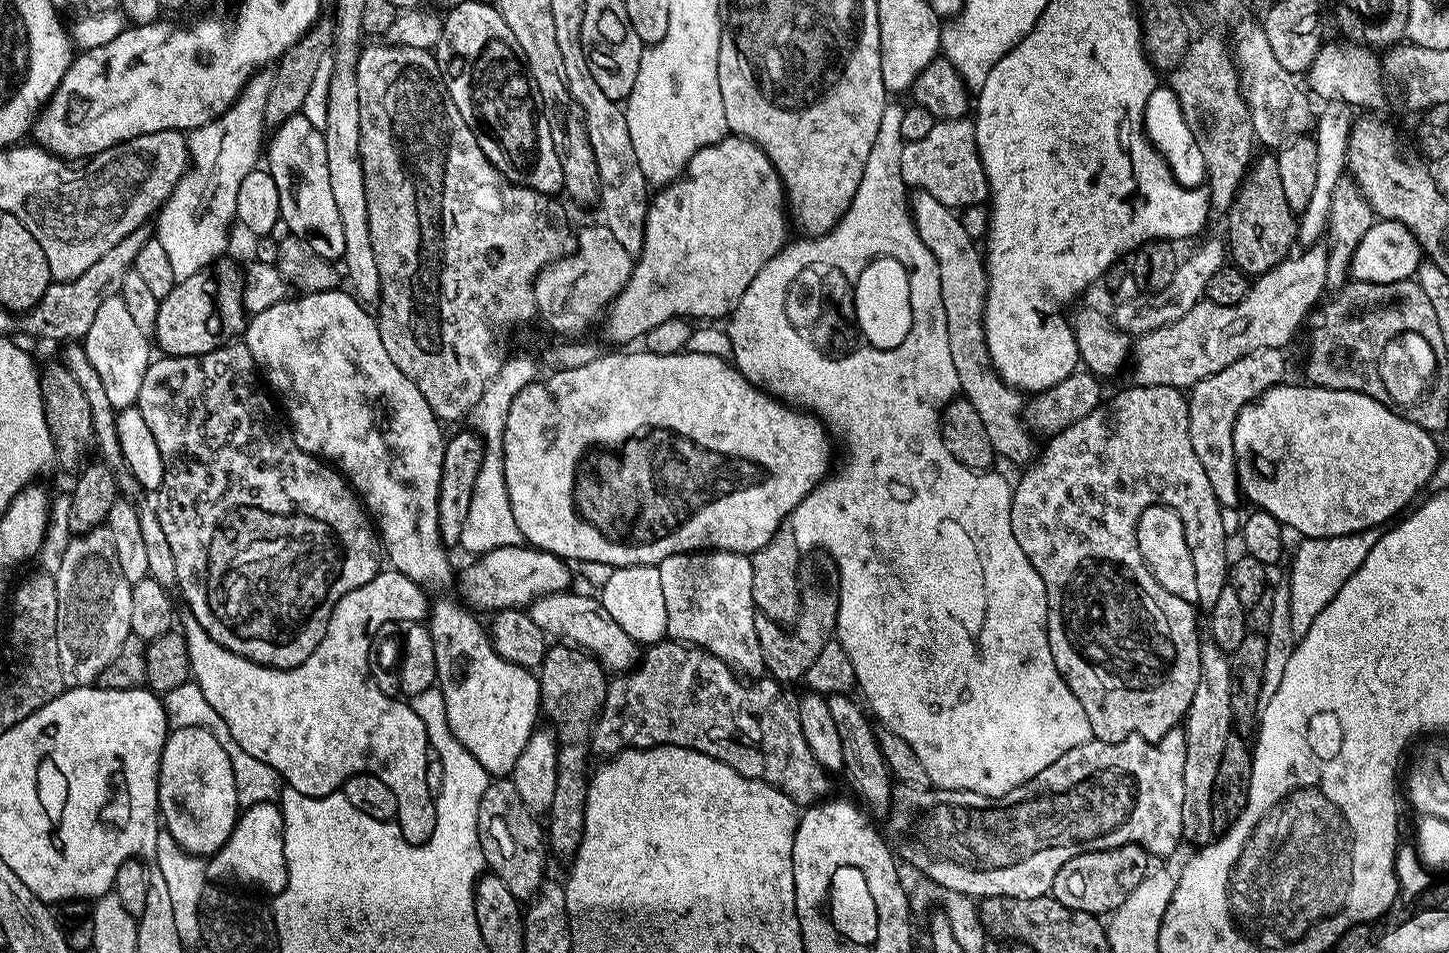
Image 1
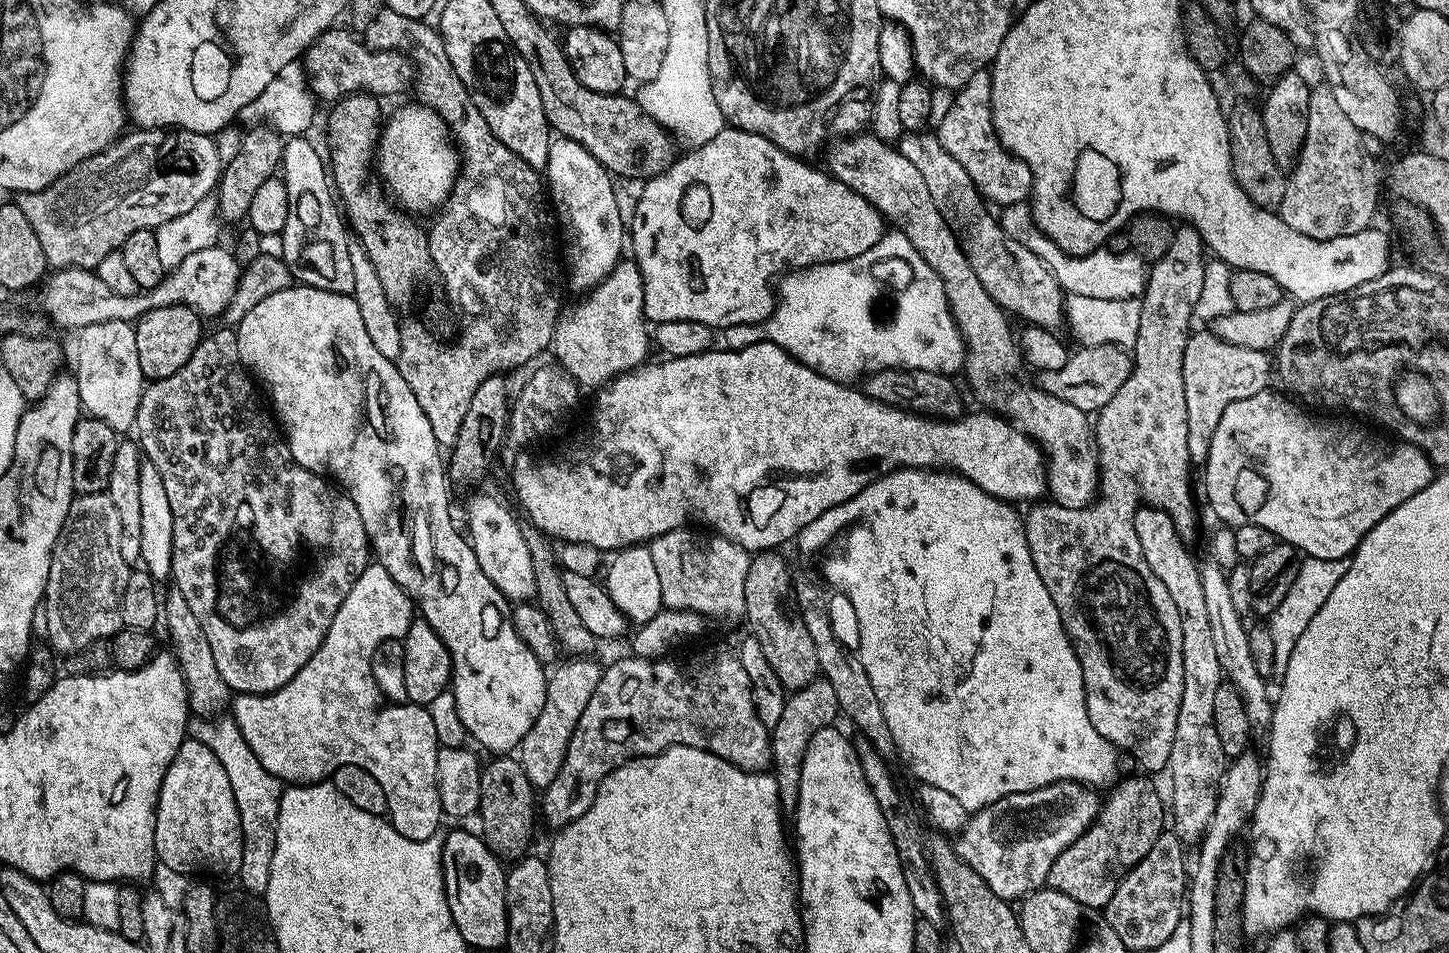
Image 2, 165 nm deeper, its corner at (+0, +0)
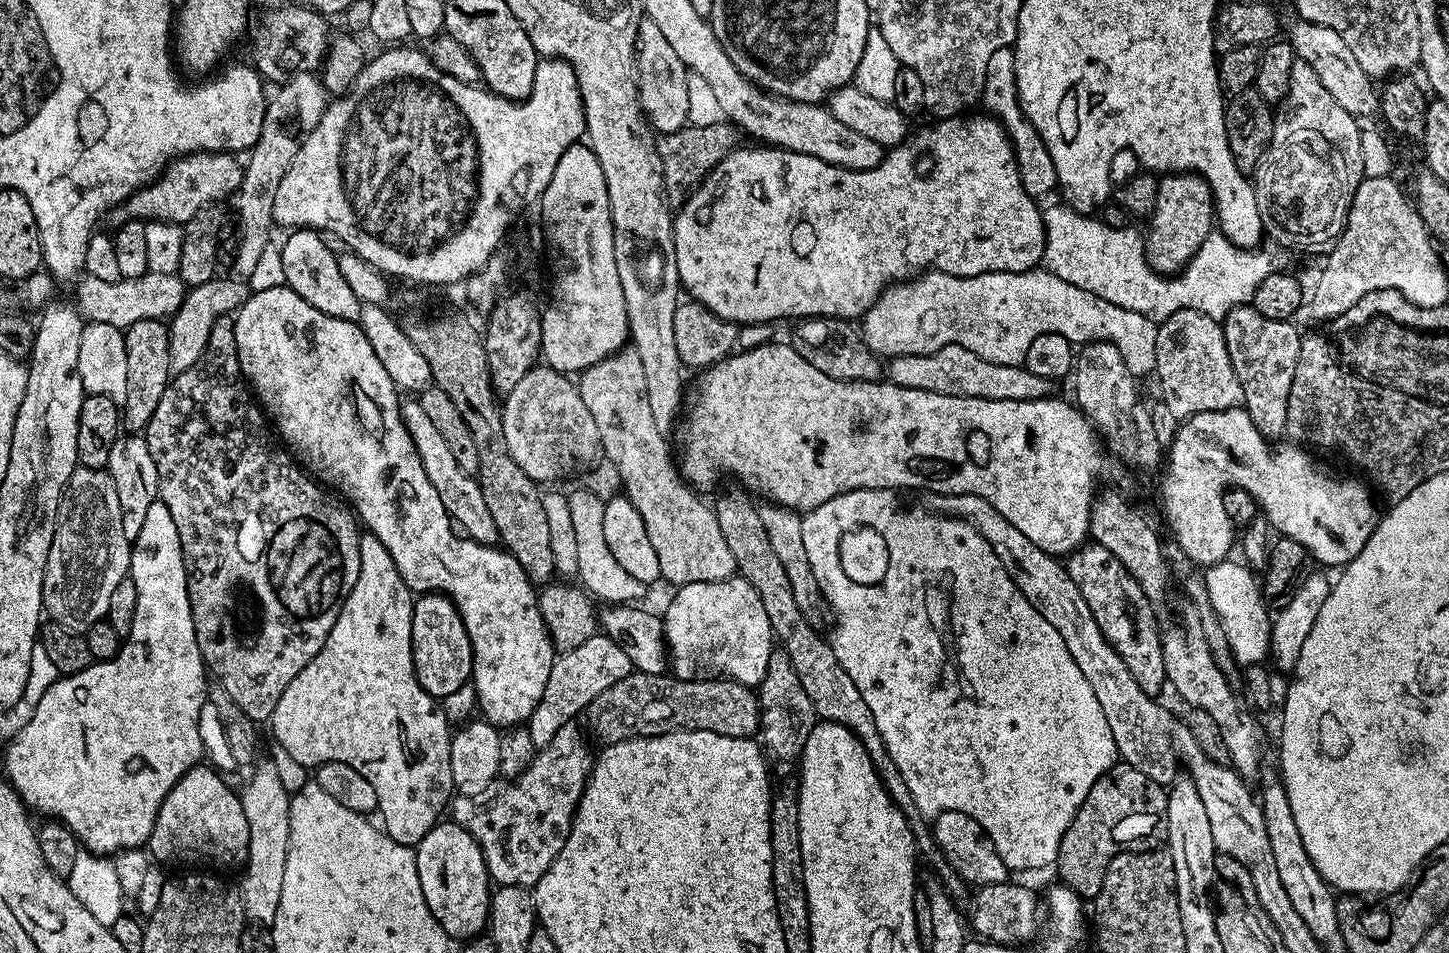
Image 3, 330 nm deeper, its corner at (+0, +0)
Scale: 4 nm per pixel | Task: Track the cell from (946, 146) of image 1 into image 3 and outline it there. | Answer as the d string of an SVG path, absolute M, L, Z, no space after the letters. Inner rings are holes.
M1011 47L997 50L991 55L990 64L984 75L982 104L989 108L985 109L1008 131L1008 140L1016 152L1016 165L1020 167L1020 177L1026 194L1030 194L1034 198L1041 198L1040 196L1046 195L1047 192L1055 193L1058 188L1054 158L1050 158L1050 150L1046 150L1046 142L1042 142L1038 130L1034 130L1034 126L1028 121L1022 110L1020 95L1016 89L1015 61L1016 54Z

